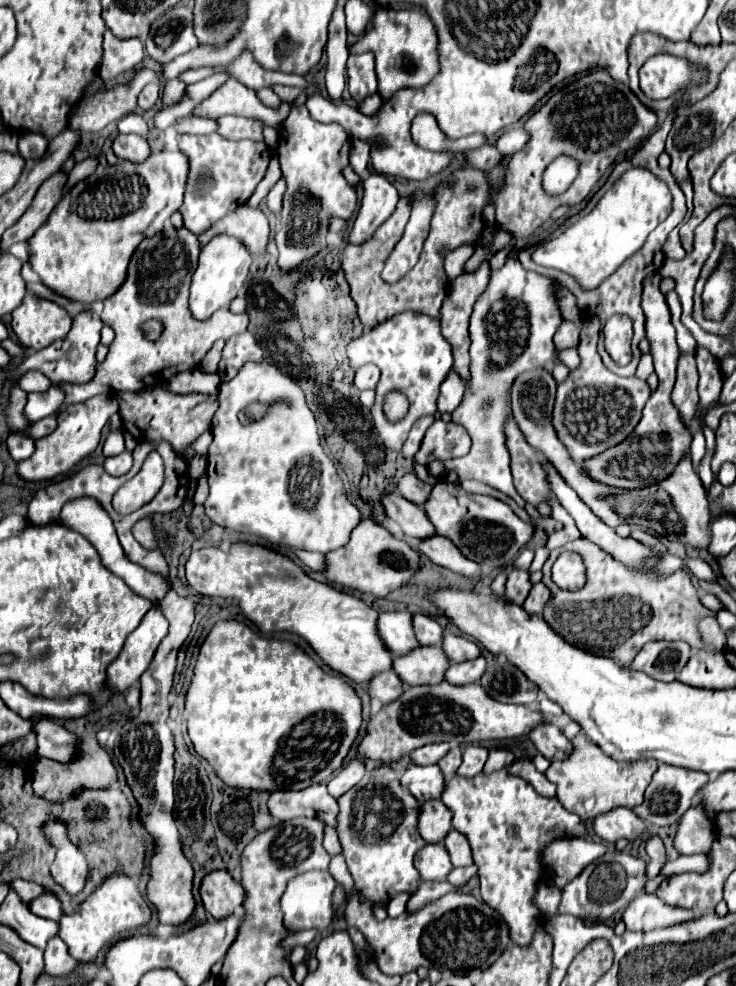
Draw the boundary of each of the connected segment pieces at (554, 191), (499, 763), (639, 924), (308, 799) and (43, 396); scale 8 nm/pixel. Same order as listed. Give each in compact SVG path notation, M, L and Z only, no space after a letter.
M560 156L550 164L542 176L542 188L548 196L560 196L568 190L568 186L574 182L578 174L576 160L570 160L570 156Z
M492 748L490 756L486 760L486 768L484 772L494 772L494 770L502 770L508 768L514 762L514 754L508 748Z
M642 892L624 910L622 920L626 924L626 930L650 932L656 928L668 928L668 926L684 924L684 922L690 922L694 918L692 918L690 910L672 908L672 906L664 904L656 894Z
M310 786L300 792L272 792L268 810L276 820L290 820L296 816L312 816L336 828L338 804L326 792L326 786Z
M50 386L46 392L32 392L28 394L28 404L26 404L26 418L34 422L46 418L46 416L54 416L64 404L64 396L58 396L58 388Z

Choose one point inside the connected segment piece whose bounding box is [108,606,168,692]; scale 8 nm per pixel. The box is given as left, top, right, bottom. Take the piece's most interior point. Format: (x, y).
(136, 655)

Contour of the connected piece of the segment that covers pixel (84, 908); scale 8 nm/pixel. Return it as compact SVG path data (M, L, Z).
M110 874L102 884L82 902L80 910L62 916L58 922L58 936L68 946L70 956L78 960L92 960L100 948L110 946L118 936L136 930L150 920L150 906L140 894L136 882L126 874Z

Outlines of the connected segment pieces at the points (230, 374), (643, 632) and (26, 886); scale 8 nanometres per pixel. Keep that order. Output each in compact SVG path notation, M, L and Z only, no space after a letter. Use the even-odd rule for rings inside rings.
M244 332L226 342L218 366L218 376L222 382L232 380L244 362L262 362L262 360L264 356L262 356L260 342L250 332Z
M580 538L566 546L568 550L582 556L586 566L586 584L584 588L576 592L558 588L550 578L550 568L560 556L560 550L550 552L550 558L546 560L542 568L542 574L544 574L542 582L552 592L548 604L550 608L558 608L558 604L566 604L566 600L574 600L574 604L580 604L580 612L606 612L606 614L616 612L616 608L628 608L628 614L624 614L618 620L618 628L624 628L628 634L624 640L616 640L616 648L614 652L610 652L610 658L616 660L620 666L628 666L632 658L642 650L644 644L656 642L656 640L684 640L688 644L696 644L696 648L702 646L698 644L698 632L694 632L694 624L698 622L698 616L708 616L712 612L698 602L696 588L692 586L692 578L686 568L674 572L672 576L664 580L654 580L646 574L628 572L626 568L622 568L622 564L618 564L614 558L602 552L596 544L590 544L586 538ZM612 600L618 600L618 602L612 606Z
M24 882L24 884L22 884L22 900L24 900L24 902L32 900L34 896L38 896L38 894L42 894L42 892L44 892L44 888L38 886L38 884L34 884L34 882Z

